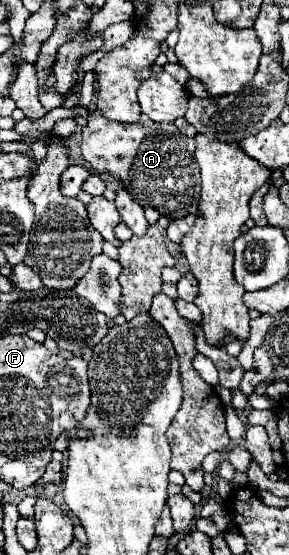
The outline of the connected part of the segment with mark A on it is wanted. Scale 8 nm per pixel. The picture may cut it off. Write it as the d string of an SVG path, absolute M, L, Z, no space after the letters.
M92 111L88 117L88 125L82 129L82 157L92 165L98 173L108 173L114 177L120 187L128 189L132 199L140 203L144 209L154 207L160 215L166 215L170 219L180 219L188 213L198 211L198 199L200 199L200 169L194 159L194 139L182 135L174 123L154 123L146 115L140 117L136 123L118 123L108 121L98 111Z

